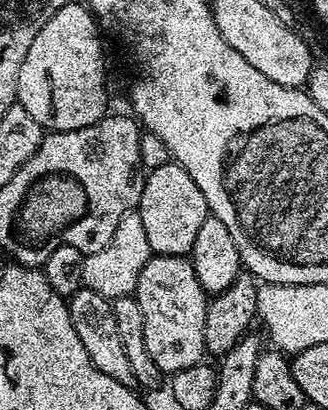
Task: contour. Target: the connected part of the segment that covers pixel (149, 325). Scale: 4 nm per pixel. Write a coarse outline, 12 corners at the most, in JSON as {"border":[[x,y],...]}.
{"border":[[151,256],[133,297],[163,375],[207,357],[189,257]]}

